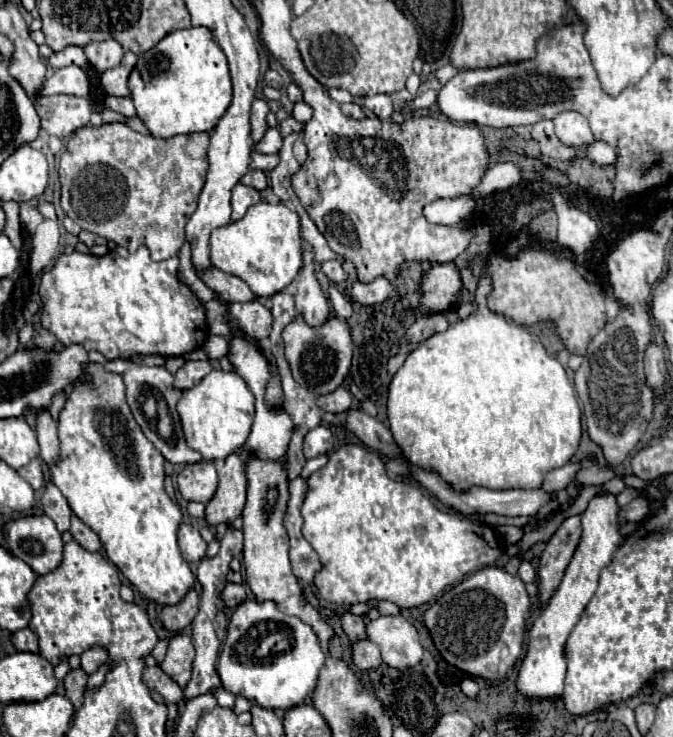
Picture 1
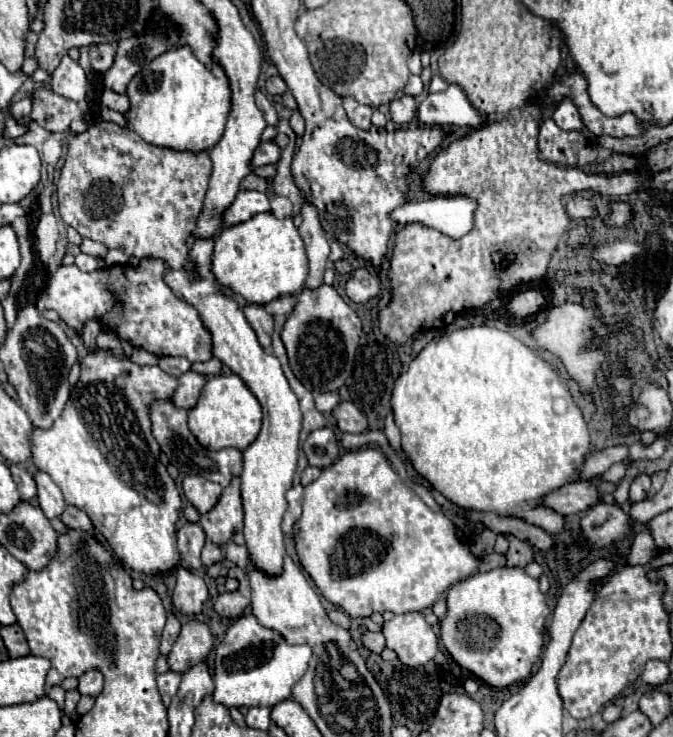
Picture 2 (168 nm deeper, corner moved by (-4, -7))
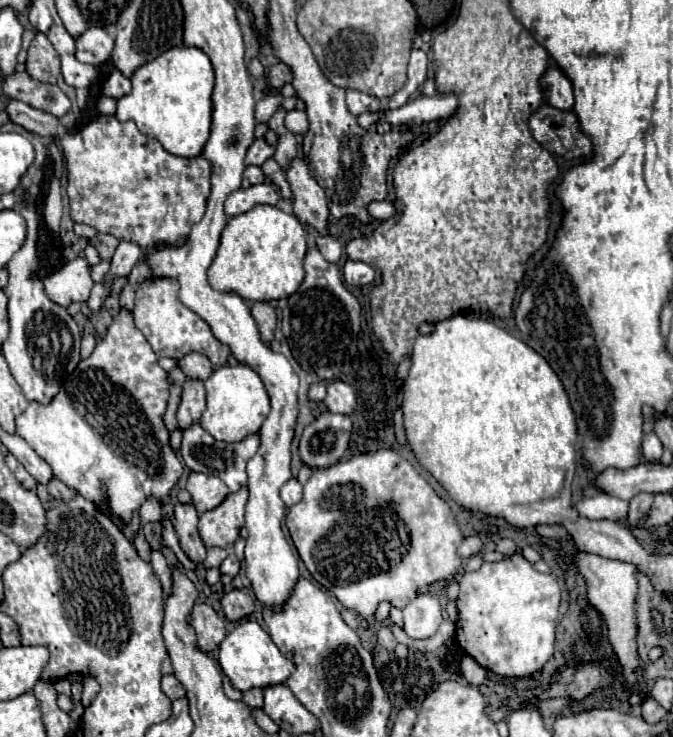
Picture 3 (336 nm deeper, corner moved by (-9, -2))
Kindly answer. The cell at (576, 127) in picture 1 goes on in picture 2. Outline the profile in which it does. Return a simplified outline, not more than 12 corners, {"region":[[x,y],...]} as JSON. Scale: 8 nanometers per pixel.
{"region":[[563,98],[553,120],[563,130],[581,130],[577,106]]}

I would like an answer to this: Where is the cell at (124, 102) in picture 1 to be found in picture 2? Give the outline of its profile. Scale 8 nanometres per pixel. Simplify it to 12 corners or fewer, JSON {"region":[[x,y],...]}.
{"region":[[111,90],[101,104],[121,114],[129,110],[129,98]]}

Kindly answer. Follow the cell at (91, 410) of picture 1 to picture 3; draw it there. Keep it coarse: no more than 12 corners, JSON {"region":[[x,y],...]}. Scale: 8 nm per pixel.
{"region":[[122,309],[16,433],[130,523],[182,475],[168,371]]}

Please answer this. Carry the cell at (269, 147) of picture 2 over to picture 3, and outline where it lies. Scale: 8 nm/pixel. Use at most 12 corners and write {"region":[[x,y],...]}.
{"region":[[254,139],[246,153],[246,165],[262,165],[274,155],[264,139]]}

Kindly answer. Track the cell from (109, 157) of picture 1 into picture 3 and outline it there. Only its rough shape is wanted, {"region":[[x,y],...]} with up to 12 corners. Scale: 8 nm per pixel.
{"region":[[132,121],[58,137],[70,217],[142,249],[176,247],[210,197],[210,161],[168,153]]}

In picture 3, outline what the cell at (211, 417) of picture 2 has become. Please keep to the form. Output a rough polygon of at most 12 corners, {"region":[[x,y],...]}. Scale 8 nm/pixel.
{"region":[[244,363],[206,379],[200,425],[216,441],[258,433],[270,413]]}

